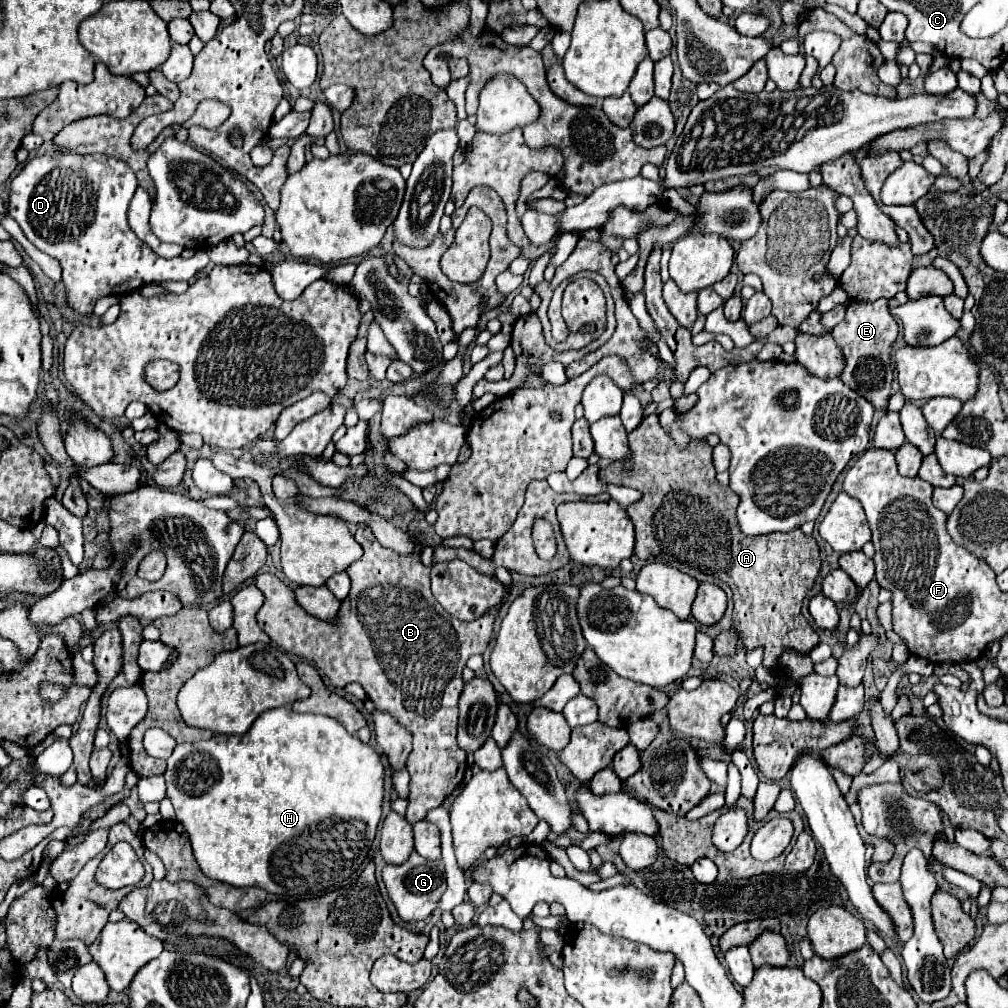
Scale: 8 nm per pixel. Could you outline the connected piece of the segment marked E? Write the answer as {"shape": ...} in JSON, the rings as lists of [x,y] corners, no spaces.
{"shape":[[[881,299],[873,303],[851,301],[845,311],[845,319],[839,325],[835,325],[831,333],[845,355],[845,369],[841,371],[839,379],[847,387],[857,391],[863,399],[867,399],[877,411],[887,409],[887,401],[891,395],[891,383],[893,383],[891,347],[897,339],[897,329],[899,327],[887,309],[887,301]]]}

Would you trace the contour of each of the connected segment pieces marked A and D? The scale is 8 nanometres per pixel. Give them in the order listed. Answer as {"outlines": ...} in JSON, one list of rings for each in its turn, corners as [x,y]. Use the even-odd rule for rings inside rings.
{"outlines":[[[[647,415],[643,423],[629,433],[629,449],[631,465],[623,461],[609,463],[605,469],[601,469],[601,479],[613,485],[635,487],[637,491],[643,493],[643,499],[639,503],[627,507],[627,513],[635,525],[635,555],[643,561],[667,563],[681,571],[697,569],[727,583],[735,599],[733,631],[741,637],[741,643],[747,651],[763,647],[765,651],[763,667],[779,671],[779,657],[783,649],[793,649],[803,655],[809,653],[819,643],[819,635],[801,615],[801,601],[813,587],[813,581],[821,569],[817,541],[813,537],[803,535],[801,529],[763,537],[743,535],[735,513],[739,497],[729,487],[721,487],[717,483],[711,457],[713,449],[703,439],[689,441],[685,449],[675,449],[673,439],[661,427],[657,415]]],[[[59,153],[59,155],[37,155],[25,163],[19,175],[11,183],[9,191],[9,215],[19,223],[25,237],[43,253],[55,257],[63,269],[63,285],[67,289],[69,305],[79,313],[91,313],[93,305],[103,295],[125,295],[141,289],[147,283],[159,281],[189,281],[199,273],[209,257],[205,251],[197,251],[191,259],[173,257],[163,259],[153,249],[141,241],[127,223],[129,201],[137,189],[135,173],[115,157],[91,153]]]]}

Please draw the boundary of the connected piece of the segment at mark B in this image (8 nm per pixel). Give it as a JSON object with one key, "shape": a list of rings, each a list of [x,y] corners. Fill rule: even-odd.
{"shape":[[[359,527],[353,535],[355,541],[363,547],[363,557],[347,567],[347,575],[351,577],[351,593],[341,603],[341,613],[335,623],[319,621],[311,617],[295,599],[291,587],[287,587],[279,577],[271,573],[261,573],[255,577],[255,587],[265,595],[263,607],[257,613],[259,627],[271,637],[271,641],[285,649],[287,653],[295,653],[323,671],[329,685],[335,689],[343,689],[347,683],[357,681],[365,689],[367,697],[375,703],[377,709],[389,711],[399,719],[401,725],[411,729],[413,733],[413,751],[407,759],[407,769],[411,773],[409,783],[409,807],[407,821],[417,823],[423,821],[431,809],[443,805],[443,801],[453,793],[455,787],[463,781],[465,775],[465,759],[467,753],[457,745],[457,701],[463,691],[461,673],[471,655],[483,653],[493,637],[493,621],[499,609],[491,609],[483,619],[463,623],[443,611],[443,607],[435,601],[429,589],[429,567],[421,563],[423,545],[419,543],[419,553],[411,553],[411,557],[403,557],[393,549],[383,547],[371,529]]]}

